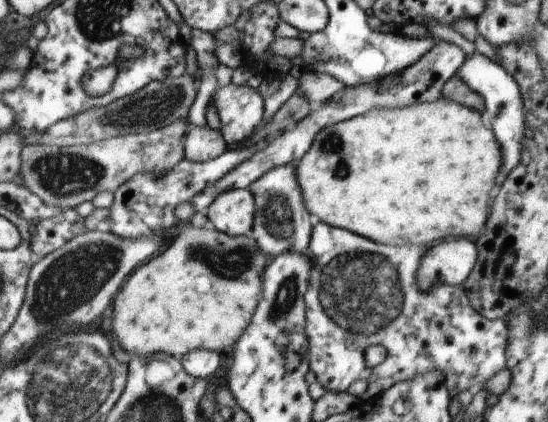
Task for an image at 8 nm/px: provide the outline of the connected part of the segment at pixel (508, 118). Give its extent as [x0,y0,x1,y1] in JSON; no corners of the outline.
[455,52,525,181]

